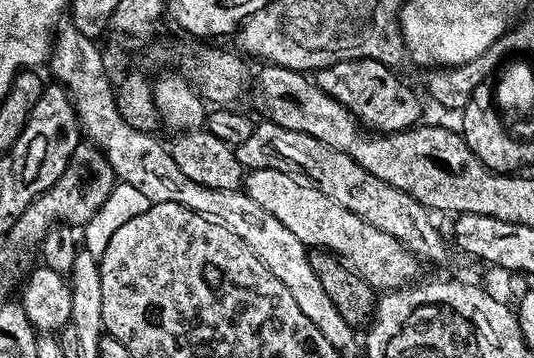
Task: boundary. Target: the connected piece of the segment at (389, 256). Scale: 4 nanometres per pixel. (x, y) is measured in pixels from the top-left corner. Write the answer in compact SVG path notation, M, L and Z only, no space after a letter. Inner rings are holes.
M277 169L248 170L243 177L242 190L253 197L257 205L273 213L273 217L277 217L277 221L281 221L289 233L297 236L297 241L309 249L332 251L349 269L353 269L353 273L360 275L369 286L375 288L376 292L397 291L414 284L420 278L420 260L401 241L389 237L389 233L381 233L381 229L357 217L357 213L349 213L349 209L337 205L333 197L325 197L325 193L300 179L289 177Z

